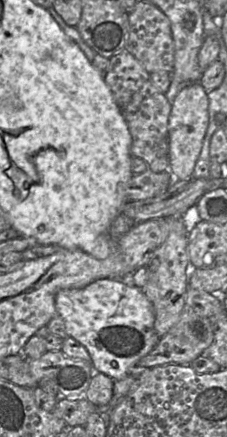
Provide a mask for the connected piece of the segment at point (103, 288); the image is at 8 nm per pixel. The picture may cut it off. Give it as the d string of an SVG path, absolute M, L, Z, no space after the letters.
M112 279L96 280L81 289L64 289L55 296L55 307L64 321L67 335L83 345L90 357L94 372L122 380L130 375L130 369L158 344L160 337L154 329L155 313L143 290Z

